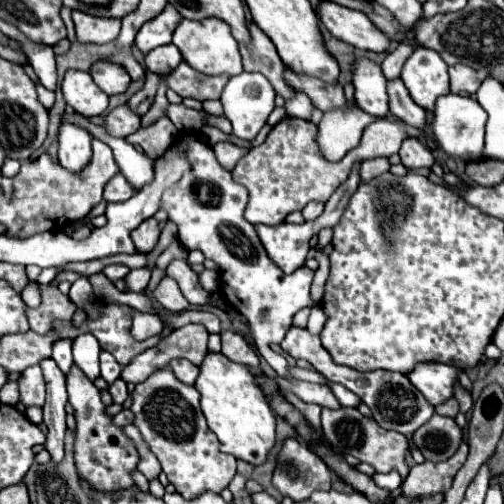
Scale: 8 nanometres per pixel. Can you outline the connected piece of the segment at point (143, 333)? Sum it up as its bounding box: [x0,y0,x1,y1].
[132,309,164,341]

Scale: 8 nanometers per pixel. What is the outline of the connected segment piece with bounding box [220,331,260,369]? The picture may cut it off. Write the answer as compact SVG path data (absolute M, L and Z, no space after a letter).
M222 331L222 353L228 355L230 359L234 359L236 363L246 363L252 369L258 367L260 359L256 349L236 331Z

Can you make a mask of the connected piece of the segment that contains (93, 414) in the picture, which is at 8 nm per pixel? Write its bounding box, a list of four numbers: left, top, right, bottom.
[66,365,138,491]

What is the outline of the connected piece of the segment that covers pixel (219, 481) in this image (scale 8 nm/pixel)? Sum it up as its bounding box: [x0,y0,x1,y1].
[130,367,236,499]

